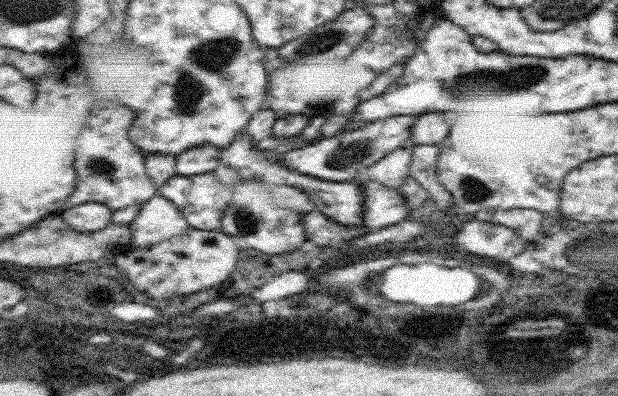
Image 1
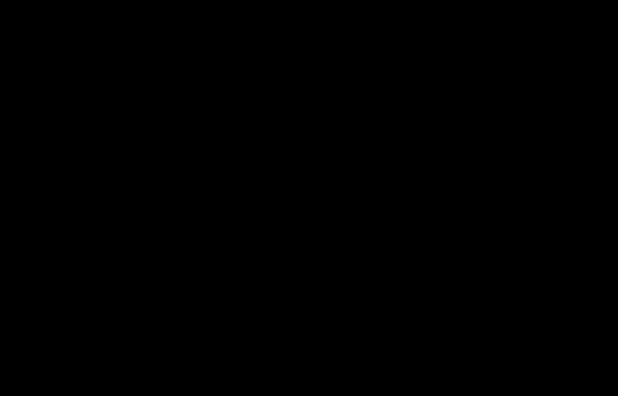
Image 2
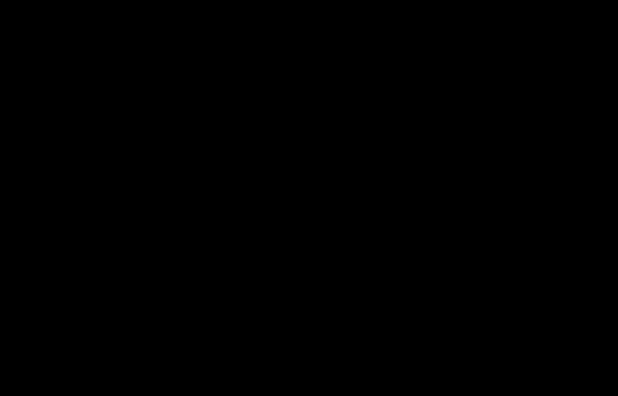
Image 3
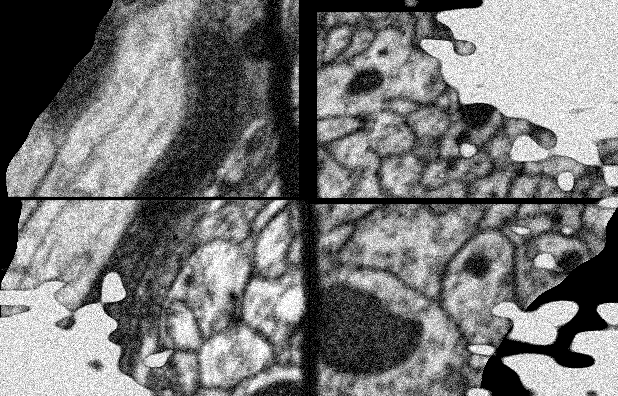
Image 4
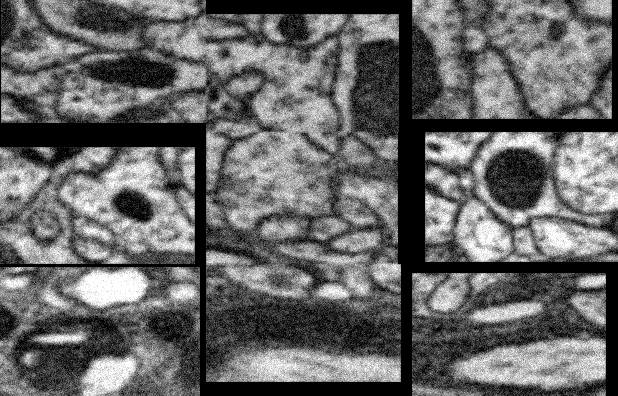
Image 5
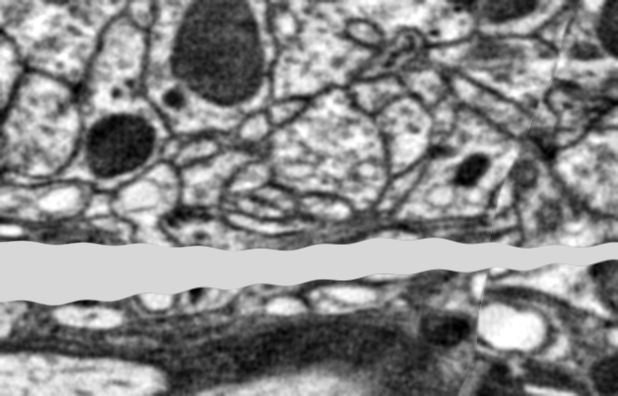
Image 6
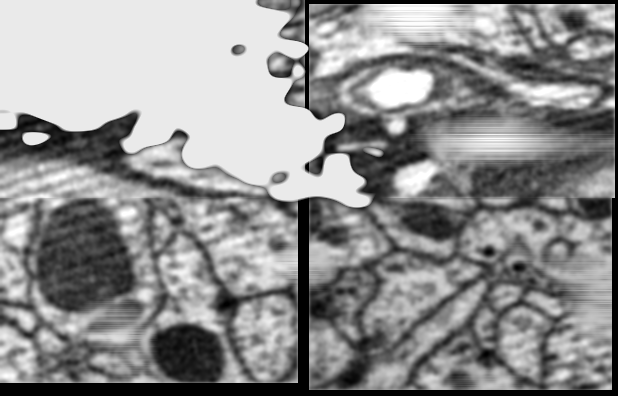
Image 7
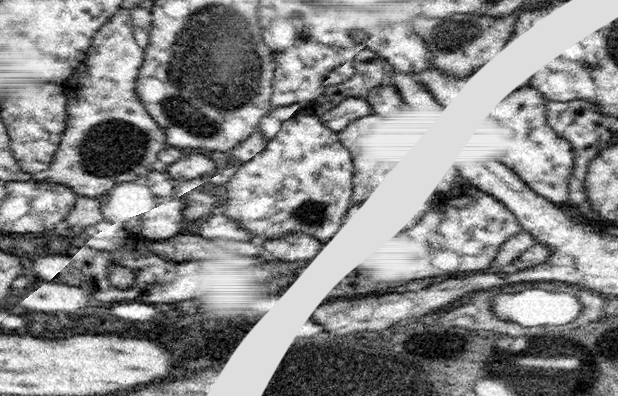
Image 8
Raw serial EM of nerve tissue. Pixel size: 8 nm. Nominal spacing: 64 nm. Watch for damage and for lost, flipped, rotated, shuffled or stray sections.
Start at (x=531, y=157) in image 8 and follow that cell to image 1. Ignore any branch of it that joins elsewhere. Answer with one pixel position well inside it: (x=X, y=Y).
(x=446, y=73)

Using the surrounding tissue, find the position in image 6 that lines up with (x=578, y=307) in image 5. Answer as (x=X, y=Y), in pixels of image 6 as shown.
(x=18, y=316)

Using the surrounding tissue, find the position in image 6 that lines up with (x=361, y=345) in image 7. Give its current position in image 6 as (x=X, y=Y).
(x=562, y=152)

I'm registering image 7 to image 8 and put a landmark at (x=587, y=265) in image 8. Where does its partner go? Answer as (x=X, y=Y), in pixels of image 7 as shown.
(x=349, y=43)

